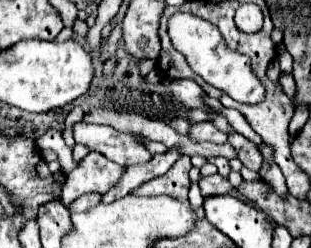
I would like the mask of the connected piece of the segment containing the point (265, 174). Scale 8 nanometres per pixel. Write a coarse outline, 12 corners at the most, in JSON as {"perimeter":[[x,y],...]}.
{"perimeter":[[264,161],[261,178],[284,197],[288,191],[280,167],[274,161]]}

